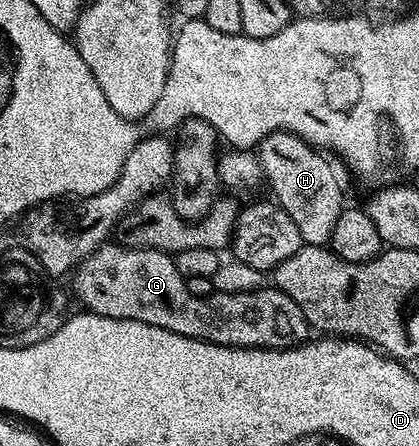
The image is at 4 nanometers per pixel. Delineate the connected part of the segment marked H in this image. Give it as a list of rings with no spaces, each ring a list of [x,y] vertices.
[[[278,130],[259,142],[257,157],[266,183],[271,184],[275,193],[272,194],[274,201],[289,212],[289,220],[297,224],[297,232],[301,232],[304,244],[327,246],[333,236],[333,227],[337,225],[337,216],[341,216],[345,208],[343,186],[334,168],[327,163],[328,155],[310,146],[301,136]]]

